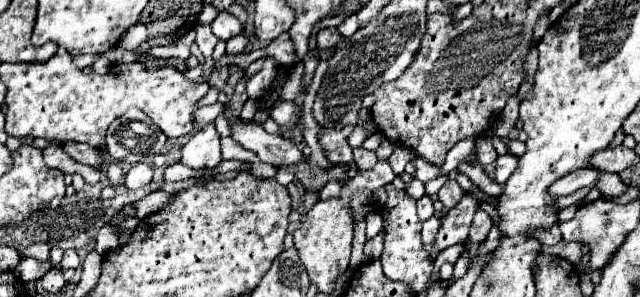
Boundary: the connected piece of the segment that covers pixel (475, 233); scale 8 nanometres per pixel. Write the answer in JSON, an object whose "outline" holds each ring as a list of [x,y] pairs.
{"outline":[[[478,209],[476,215],[474,215],[474,221],[472,221],[472,225],[470,225],[470,235],[468,235],[468,239],[466,239],[466,245],[470,245],[470,255],[476,253],[478,243],[486,239],[490,227],[492,227],[492,219],[488,217],[488,213],[484,213],[484,211]]]}

